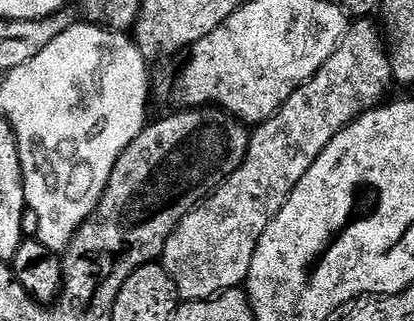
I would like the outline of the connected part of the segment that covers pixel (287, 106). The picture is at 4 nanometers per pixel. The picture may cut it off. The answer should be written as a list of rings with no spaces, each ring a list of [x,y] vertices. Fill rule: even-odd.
[[[360,18],[350,24],[346,37],[333,57],[329,57],[329,61],[321,65],[321,69],[308,83],[302,83],[284,101],[282,109],[274,117],[254,128],[246,161],[204,203],[192,209],[181,225],[177,225],[165,245],[161,262],[177,285],[180,300],[214,299],[222,291],[238,288],[246,280],[249,265],[253,265],[253,253],[265,229],[275,220],[277,213],[281,213],[285,201],[289,201],[301,177],[309,173],[313,161],[321,157],[337,133],[344,131],[351,122],[380,106],[388,98],[387,90],[395,83],[391,53],[387,50],[384,32],[378,26],[375,28],[371,22],[370,18]]]

